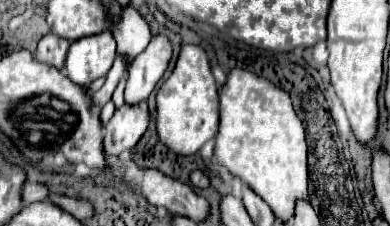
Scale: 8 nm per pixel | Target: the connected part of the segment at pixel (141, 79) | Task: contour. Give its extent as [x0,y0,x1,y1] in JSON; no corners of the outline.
[124,35,172,103]

